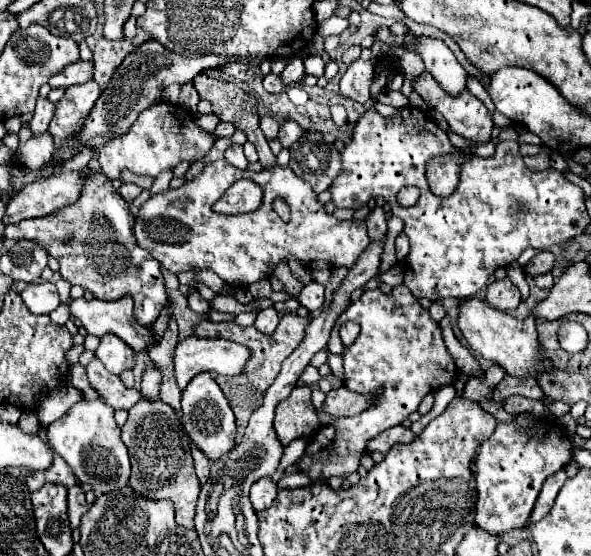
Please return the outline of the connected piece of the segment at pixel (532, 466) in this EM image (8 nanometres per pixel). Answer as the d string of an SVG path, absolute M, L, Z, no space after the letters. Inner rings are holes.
M517 414L509 422L497 422L495 432L477 448L473 456L473 476L477 482L475 524L487 532L503 534L523 528L535 506L541 484L573 460L571 438L553 420L527 420Z

